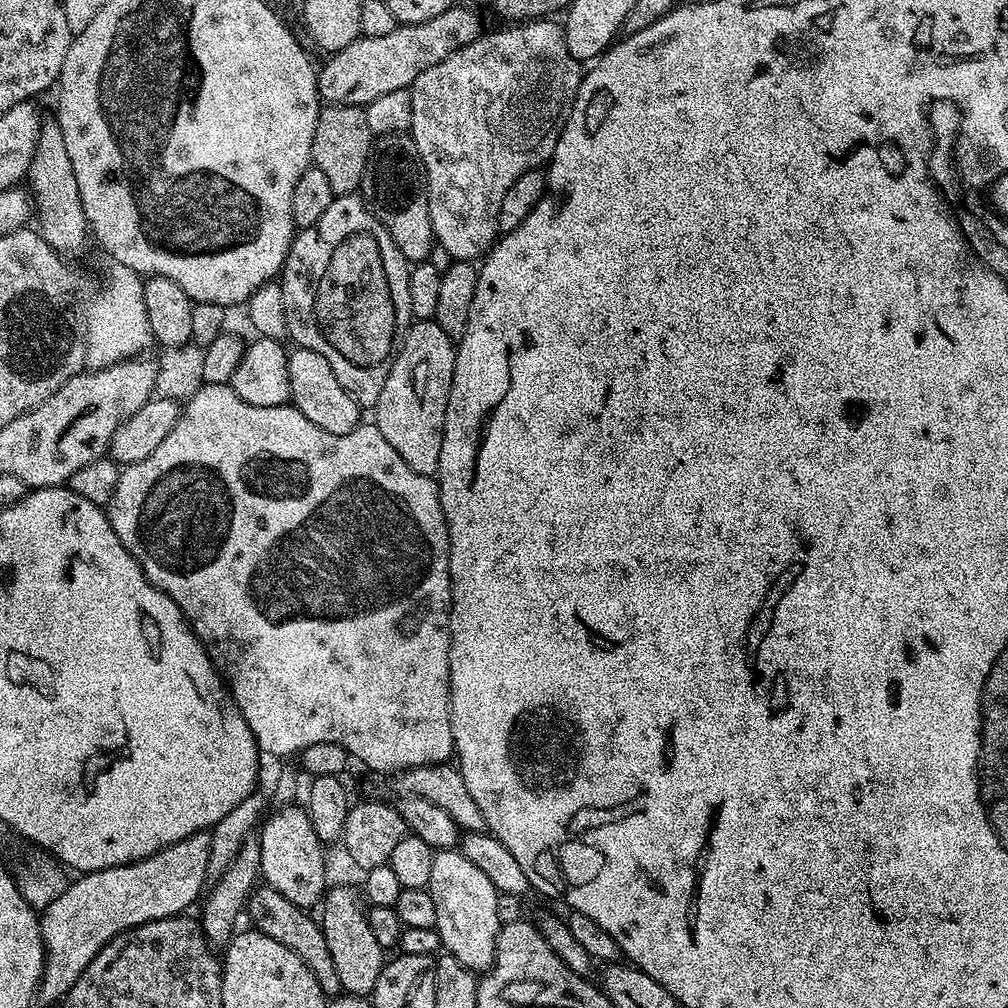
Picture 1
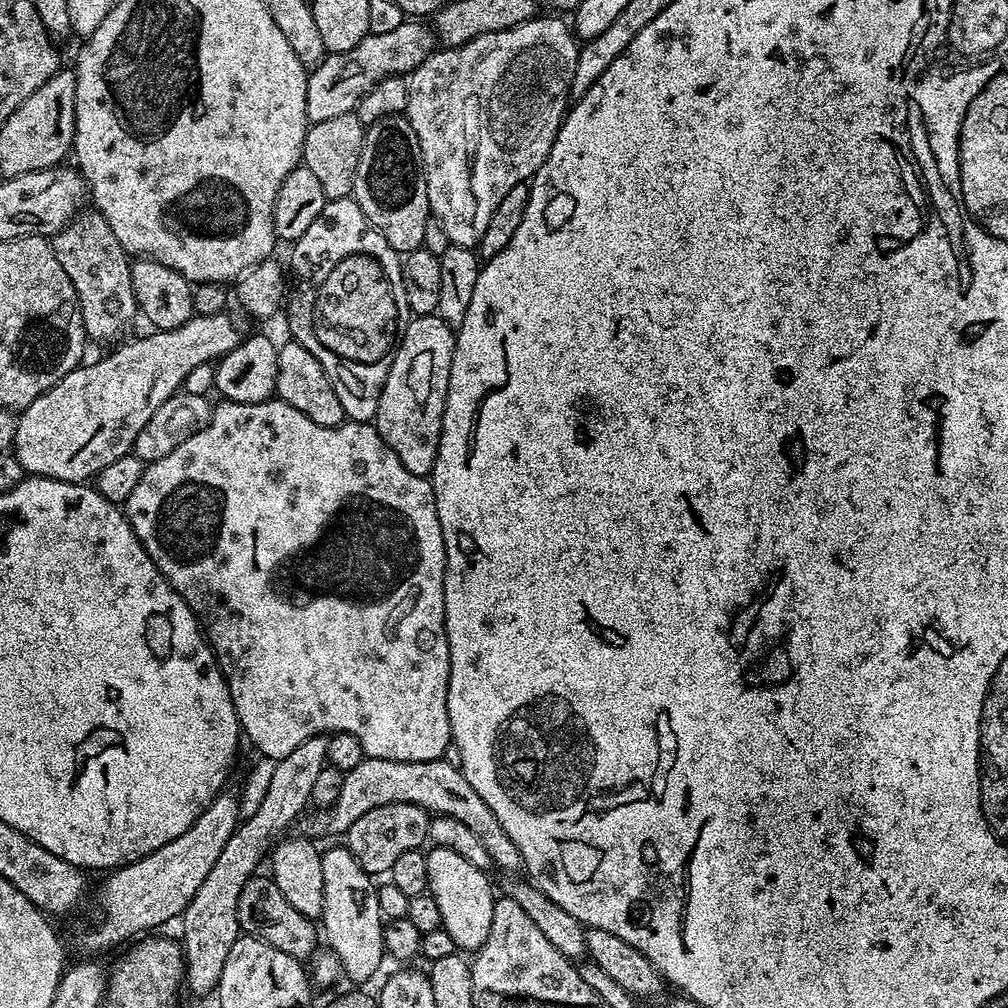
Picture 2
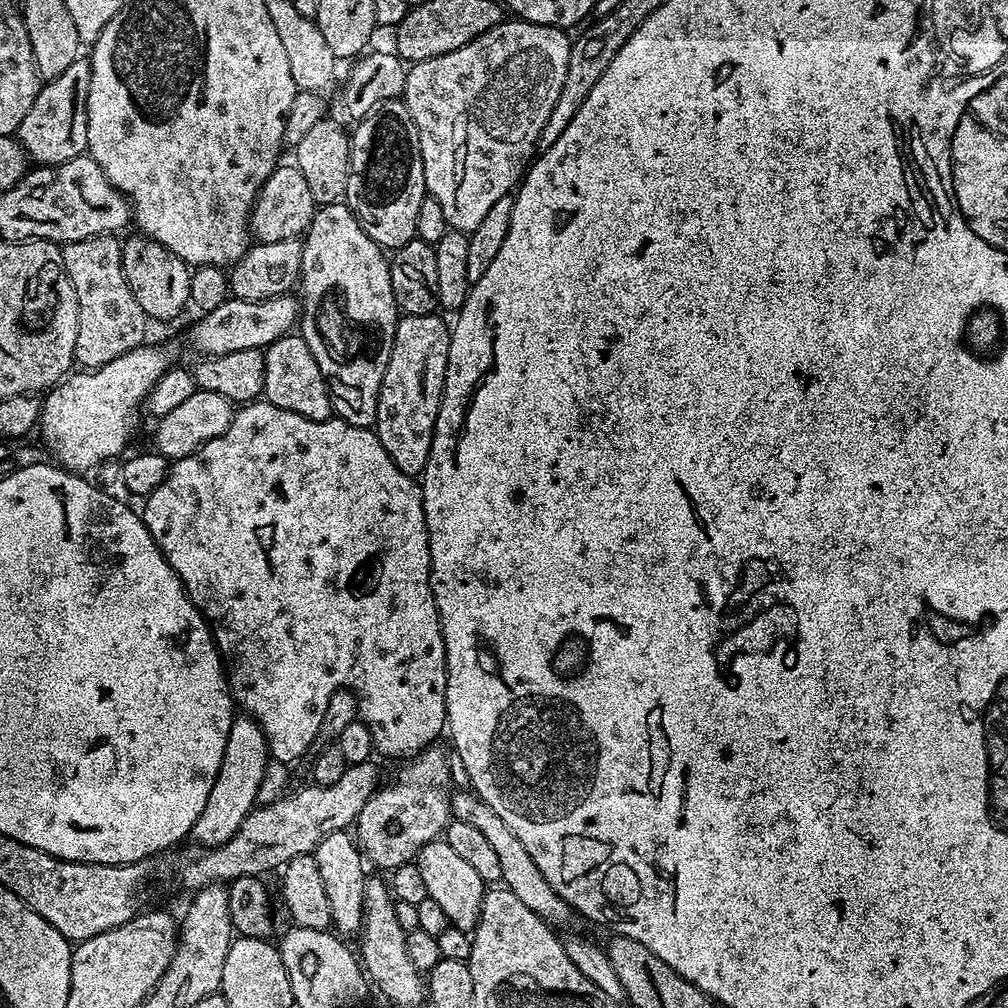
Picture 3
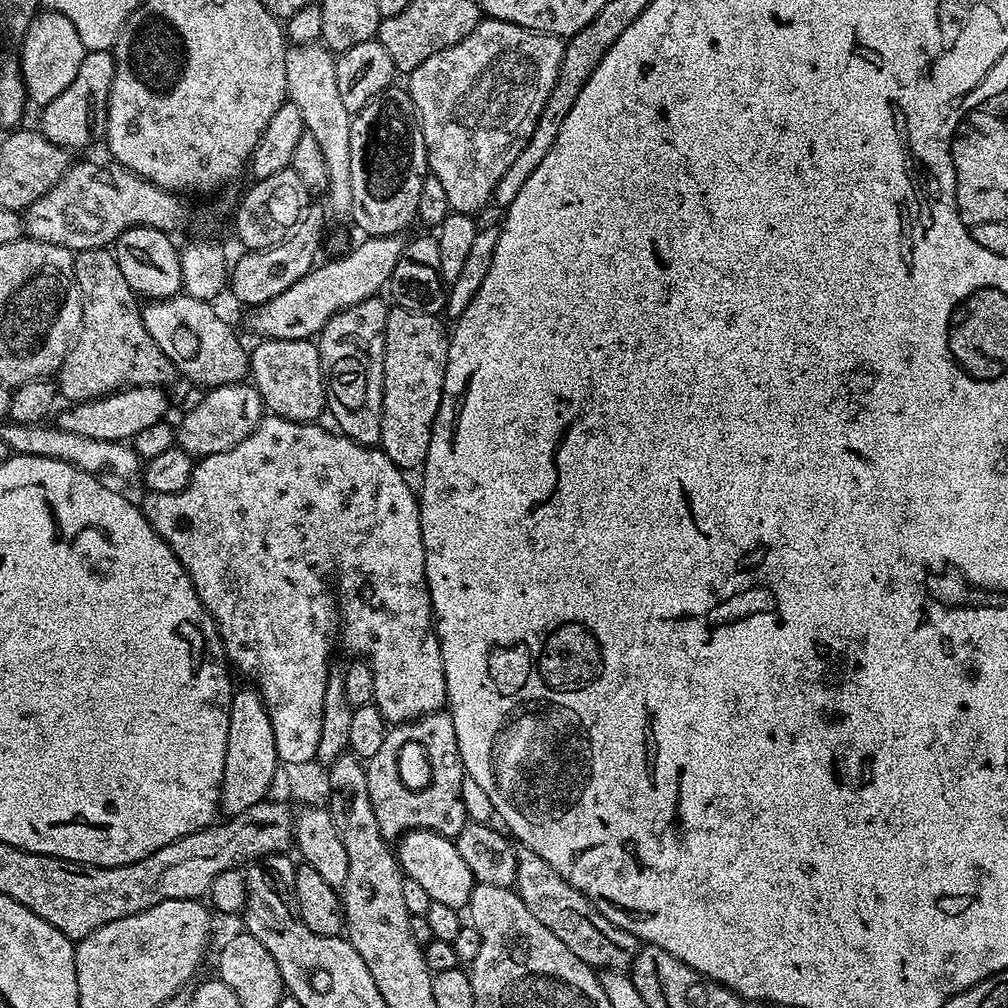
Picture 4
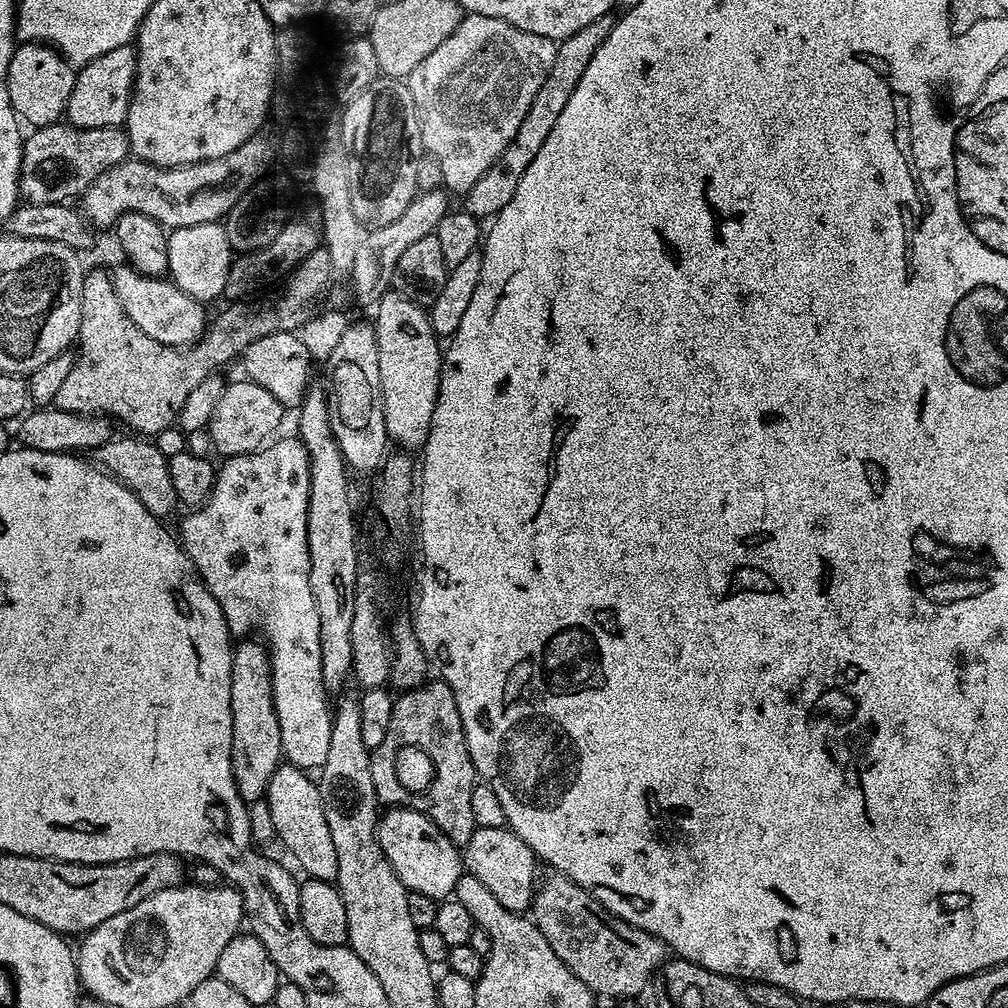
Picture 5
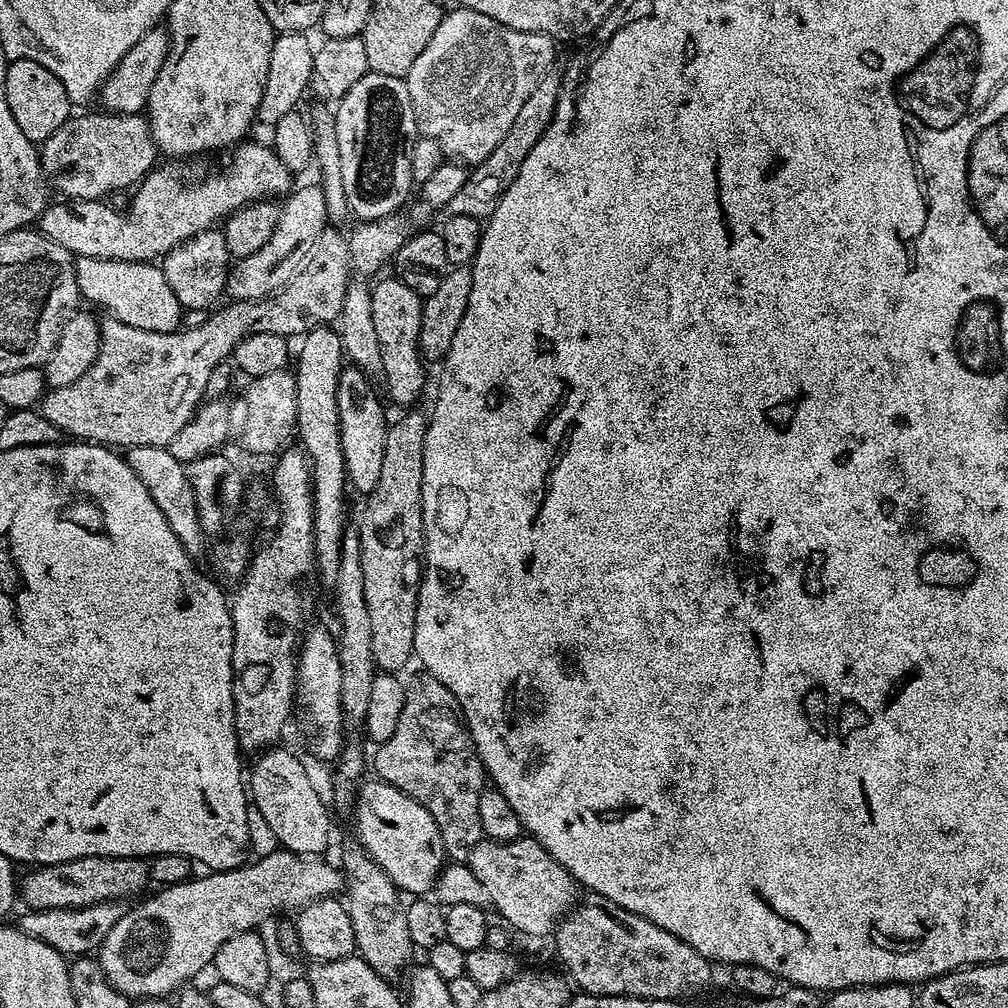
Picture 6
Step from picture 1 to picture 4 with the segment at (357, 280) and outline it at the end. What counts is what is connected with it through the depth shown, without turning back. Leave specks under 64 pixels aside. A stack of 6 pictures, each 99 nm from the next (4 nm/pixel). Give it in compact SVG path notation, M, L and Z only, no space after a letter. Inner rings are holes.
M380 298L363 300L350 306L345 312L331 316L318 337L320 365L324 371L326 389L326 408L337 420L339 431L354 442L376 446L380 443L382 430L382 394L384 393L384 335L386 318L390 311Z

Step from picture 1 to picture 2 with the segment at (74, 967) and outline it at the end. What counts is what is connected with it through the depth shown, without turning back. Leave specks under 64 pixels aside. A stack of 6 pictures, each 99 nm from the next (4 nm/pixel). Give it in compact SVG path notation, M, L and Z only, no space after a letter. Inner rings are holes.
M225 790L216 796L194 826L174 838L174 842L166 842L166 846L146 854L141 860L105 875L108 877L100 888L100 925L84 936L84 944L90 951L100 952L111 944L127 945L141 934L163 929L160 927L175 916L176 919L183 917L186 906L194 894L198 894L198 886L202 886L206 874L210 874L214 862L218 862L218 854L226 850L226 842L230 842L236 825L241 823L240 797L231 796L230 792Z

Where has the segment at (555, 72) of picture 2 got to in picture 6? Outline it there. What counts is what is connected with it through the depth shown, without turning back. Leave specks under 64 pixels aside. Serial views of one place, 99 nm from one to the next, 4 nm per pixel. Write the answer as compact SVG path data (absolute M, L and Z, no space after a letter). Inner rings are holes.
M459 6L453 8L453 12L445 11L438 30L434 30L434 38L430 38L430 42L426 42L426 50L422 50L422 54L418 54L418 58L414 58L414 66L410 66L406 83L410 90L410 106L414 106L417 133L421 137L438 142L438 146L442 146L444 155L449 161L465 166L475 166L486 158L490 158L490 154L494 154L498 142L502 142L506 138L506 134L510 134L510 126L514 126L514 118L518 118L518 110L522 110L526 98L530 98L530 93L534 91L534 86L538 86L538 82L542 82L545 74L553 71L555 64L552 63L556 60L558 44L551 36L541 32L510 30L510 26L502 26L502 22L494 22L494 18L490 18L486 14L478 14L478 10Z

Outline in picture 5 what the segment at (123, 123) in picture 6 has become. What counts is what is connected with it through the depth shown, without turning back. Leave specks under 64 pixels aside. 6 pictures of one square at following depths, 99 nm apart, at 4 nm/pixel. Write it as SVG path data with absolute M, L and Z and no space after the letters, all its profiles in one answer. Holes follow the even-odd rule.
M67 122L48 124L35 129L24 141L24 153L20 163L20 195L30 204L63 204L83 197L84 191L98 178L114 166L129 159L128 134L123 127L118 128L76 128Z

